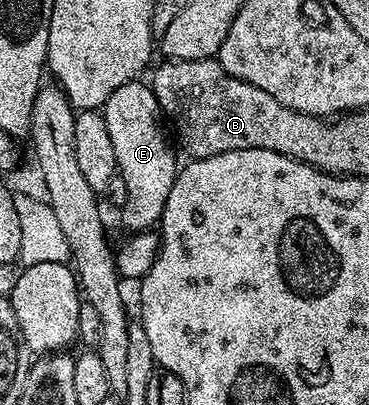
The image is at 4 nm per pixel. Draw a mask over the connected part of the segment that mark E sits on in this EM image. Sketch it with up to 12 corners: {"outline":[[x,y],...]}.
{"outline":[[150,83],[101,109],[132,233],[163,219],[177,171]]}

